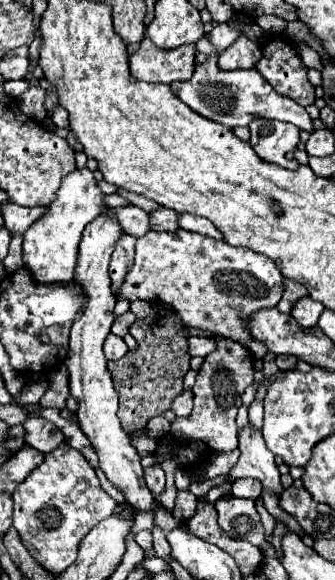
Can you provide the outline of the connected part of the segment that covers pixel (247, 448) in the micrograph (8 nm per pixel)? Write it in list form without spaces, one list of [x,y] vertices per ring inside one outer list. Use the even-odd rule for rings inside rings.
[[[247,423],[239,433],[239,449],[241,457],[229,473],[233,479],[243,479],[249,475],[259,479],[263,483],[263,489],[283,491],[283,485],[279,481],[281,473],[275,465],[275,455],[267,449],[261,431],[255,429],[251,423]]]

